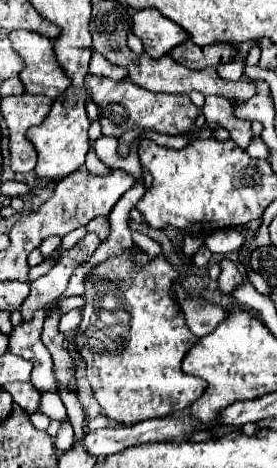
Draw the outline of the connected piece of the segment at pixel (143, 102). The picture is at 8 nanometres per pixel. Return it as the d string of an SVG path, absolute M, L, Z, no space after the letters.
M87 75L85 83L89 85L93 101L99 107L99 123L101 123L103 135L107 137L121 139L121 135L129 129L151 129L163 135L177 137L191 131L195 119L201 115L201 109L195 107L187 95L149 93L133 83L113 81L99 75Z

